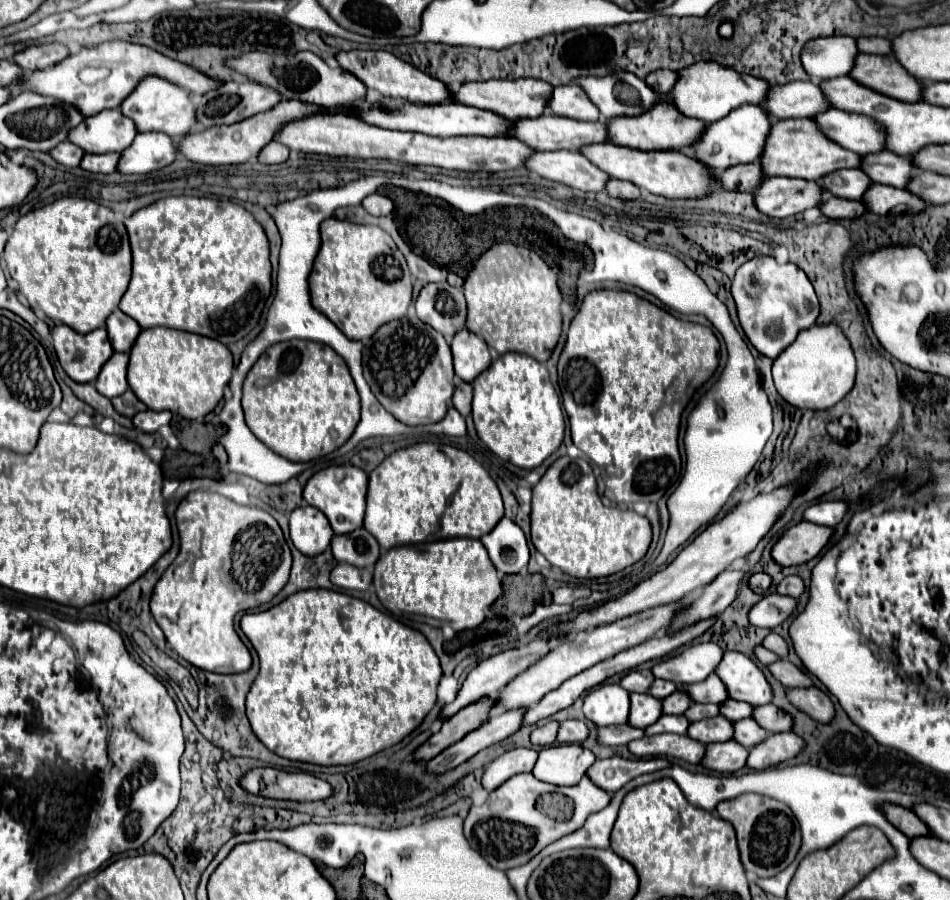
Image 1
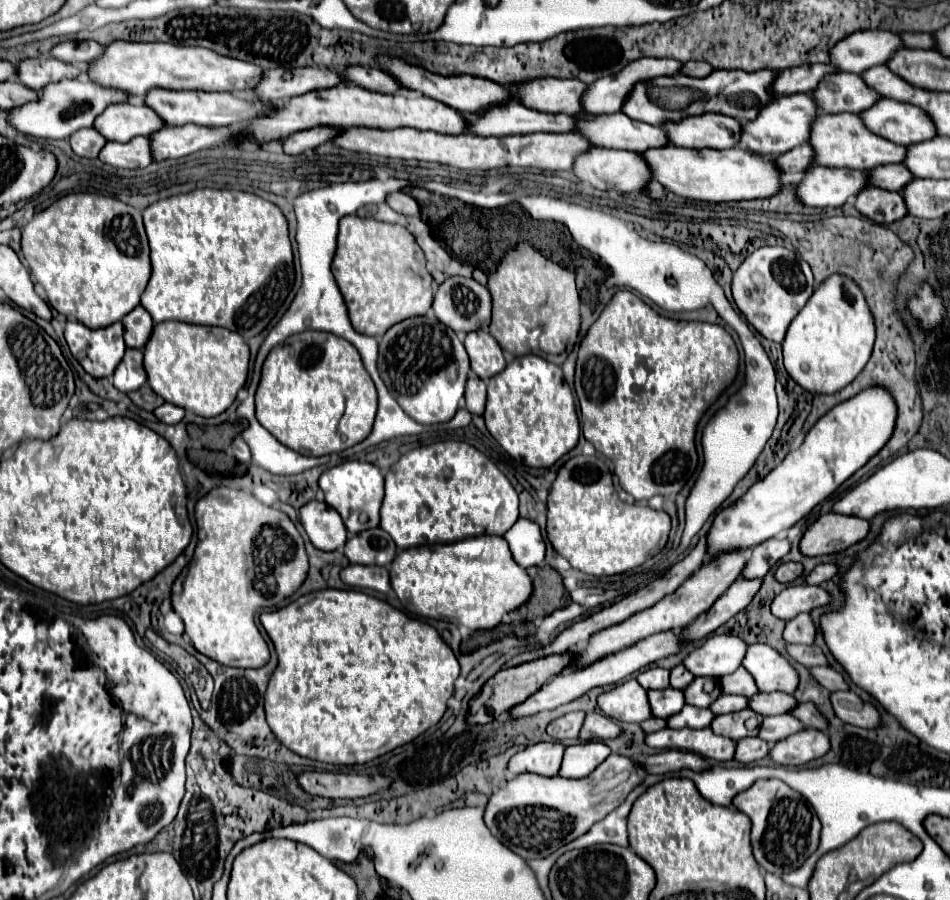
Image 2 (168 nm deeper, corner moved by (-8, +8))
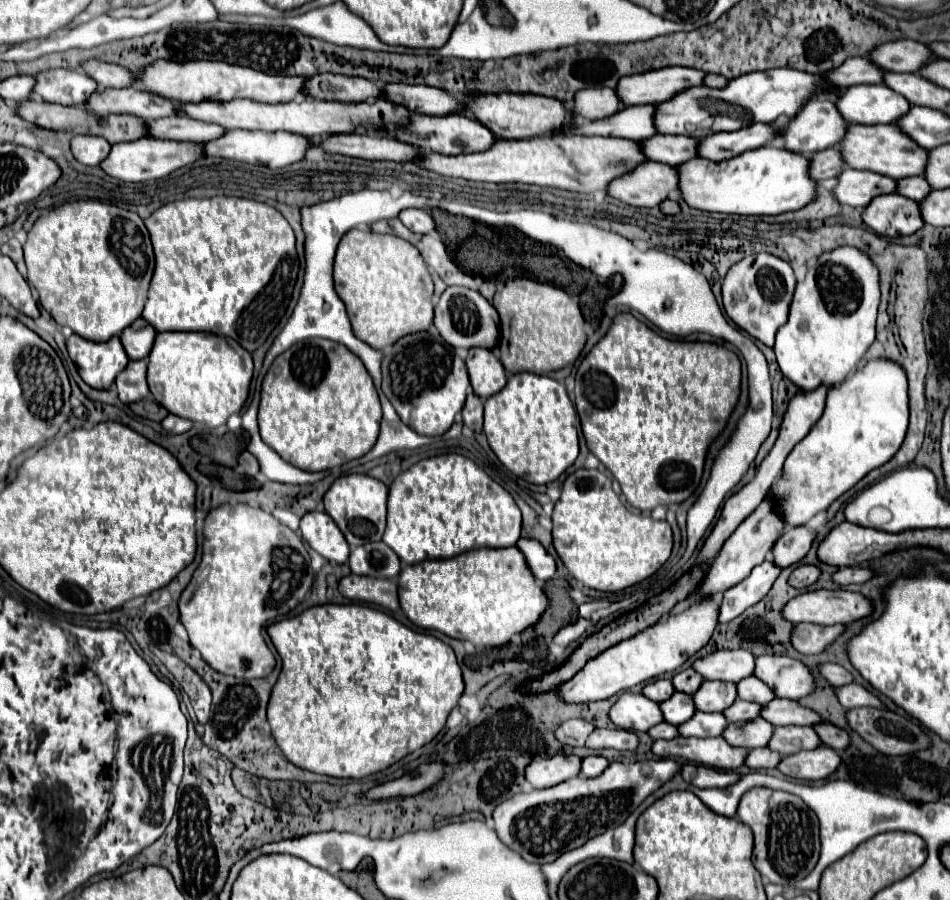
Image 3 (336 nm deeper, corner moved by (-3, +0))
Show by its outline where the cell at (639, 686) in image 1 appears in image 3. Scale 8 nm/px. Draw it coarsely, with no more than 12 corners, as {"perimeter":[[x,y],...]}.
{"perimeter":[[656,680],[644,686],[642,694],[664,702],[674,694],[670,680]]}

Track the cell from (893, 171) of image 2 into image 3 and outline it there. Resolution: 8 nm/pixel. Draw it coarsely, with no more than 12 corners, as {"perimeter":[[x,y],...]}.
{"perimeter":[[924,176],[898,182],[898,194],[916,202],[924,200],[932,186]]}

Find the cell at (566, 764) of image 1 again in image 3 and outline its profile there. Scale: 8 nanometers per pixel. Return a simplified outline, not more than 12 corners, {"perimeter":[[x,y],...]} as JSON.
{"perimeter":[[602,756],[582,760],[582,774],[586,778],[600,776],[608,768]]}

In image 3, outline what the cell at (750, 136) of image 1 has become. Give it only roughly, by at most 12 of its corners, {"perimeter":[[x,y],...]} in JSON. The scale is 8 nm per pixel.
{"perimeter":[[814,98],[784,128],[786,148],[814,156],[848,132],[834,98]]}

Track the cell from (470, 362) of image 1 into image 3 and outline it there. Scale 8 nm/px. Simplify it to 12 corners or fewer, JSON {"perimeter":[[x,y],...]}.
{"perimeter":[[472,348],[470,384],[482,400],[506,386],[506,370],[492,350]]}

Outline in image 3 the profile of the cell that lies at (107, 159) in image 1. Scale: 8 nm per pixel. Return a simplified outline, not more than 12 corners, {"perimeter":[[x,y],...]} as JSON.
{"perimeter":[[140,138],[112,146],[100,168],[124,182],[164,178],[204,144]]}

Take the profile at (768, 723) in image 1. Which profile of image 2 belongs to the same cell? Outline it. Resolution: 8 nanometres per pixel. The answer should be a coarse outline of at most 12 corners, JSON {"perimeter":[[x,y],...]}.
{"perimeter":[[807,702],[789,712],[805,728],[825,730],[827,720]]}

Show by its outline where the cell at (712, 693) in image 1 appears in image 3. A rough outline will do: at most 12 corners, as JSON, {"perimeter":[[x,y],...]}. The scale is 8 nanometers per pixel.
{"perimeter":[[756,676],[738,686],[738,698],[758,704],[774,700],[774,692]]}

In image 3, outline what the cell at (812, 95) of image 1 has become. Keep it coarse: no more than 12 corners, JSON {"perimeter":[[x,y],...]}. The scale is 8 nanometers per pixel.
{"perimeter":[[886,84],[846,88],[852,124],[894,124],[908,100]]}

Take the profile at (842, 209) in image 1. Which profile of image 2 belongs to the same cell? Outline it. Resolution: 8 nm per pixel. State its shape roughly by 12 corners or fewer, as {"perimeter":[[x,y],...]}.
{"perimeter":[[863,188],[855,208],[877,224],[907,214],[899,192]]}

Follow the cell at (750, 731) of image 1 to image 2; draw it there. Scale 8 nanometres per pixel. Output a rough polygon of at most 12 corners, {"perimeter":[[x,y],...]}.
{"perimeter":[[791,714],[765,716],[759,738],[775,744],[803,724]]}

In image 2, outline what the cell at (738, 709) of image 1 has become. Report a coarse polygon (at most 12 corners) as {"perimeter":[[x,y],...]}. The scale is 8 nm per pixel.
{"perimeter":[[783,692],[755,694],[749,708],[761,716],[785,714],[797,700]]}

